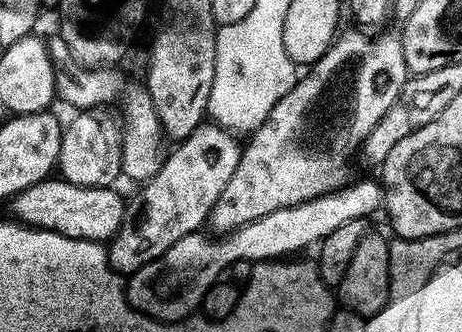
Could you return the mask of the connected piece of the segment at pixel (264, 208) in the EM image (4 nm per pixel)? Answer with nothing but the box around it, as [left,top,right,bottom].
[209,28,409,235]

